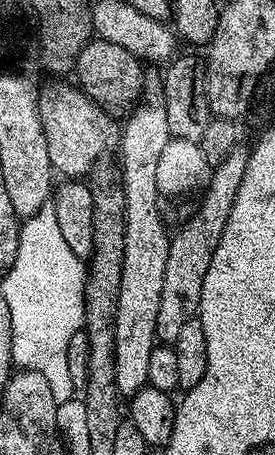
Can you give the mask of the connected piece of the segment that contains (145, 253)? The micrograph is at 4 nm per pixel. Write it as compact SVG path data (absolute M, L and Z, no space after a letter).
M152 79L145 80L144 92L126 120L124 129L122 125L118 133L118 168L124 186L124 258L114 323L114 379L124 399L131 398L133 393L148 384L150 351L158 344L158 303L170 244L169 230L164 230L164 221L160 218L162 201L157 184L158 158L172 137L165 86Z

